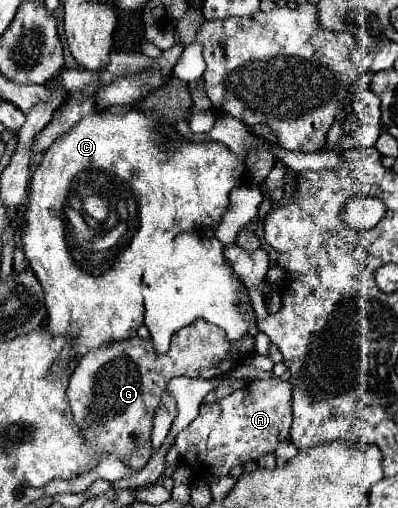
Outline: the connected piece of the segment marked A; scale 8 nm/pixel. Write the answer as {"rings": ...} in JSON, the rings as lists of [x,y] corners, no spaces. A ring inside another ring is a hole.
{"rings":[[[270,378],[250,382],[218,402],[202,404],[196,420],[184,428],[174,442],[182,464],[190,466],[200,480],[212,484],[214,480],[228,476],[234,466],[242,466],[250,460],[258,460],[268,452],[274,452],[280,442],[288,440],[290,434],[290,396],[290,382]]]}

